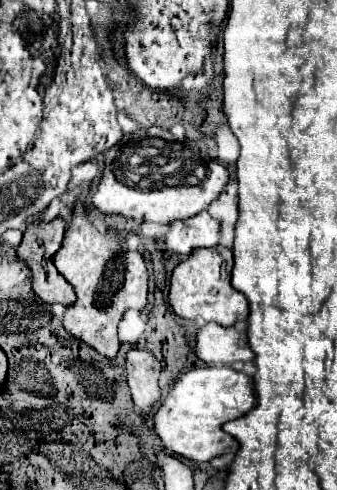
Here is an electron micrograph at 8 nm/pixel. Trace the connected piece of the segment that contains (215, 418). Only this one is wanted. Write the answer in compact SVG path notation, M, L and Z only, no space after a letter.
M193 367L183 373L169 395L163 399L153 415L153 427L159 433L163 447L175 455L183 455L193 461L211 461L223 453L235 453L237 441L223 433L223 423L243 417L255 407L255 383L253 377L239 373L231 367Z

